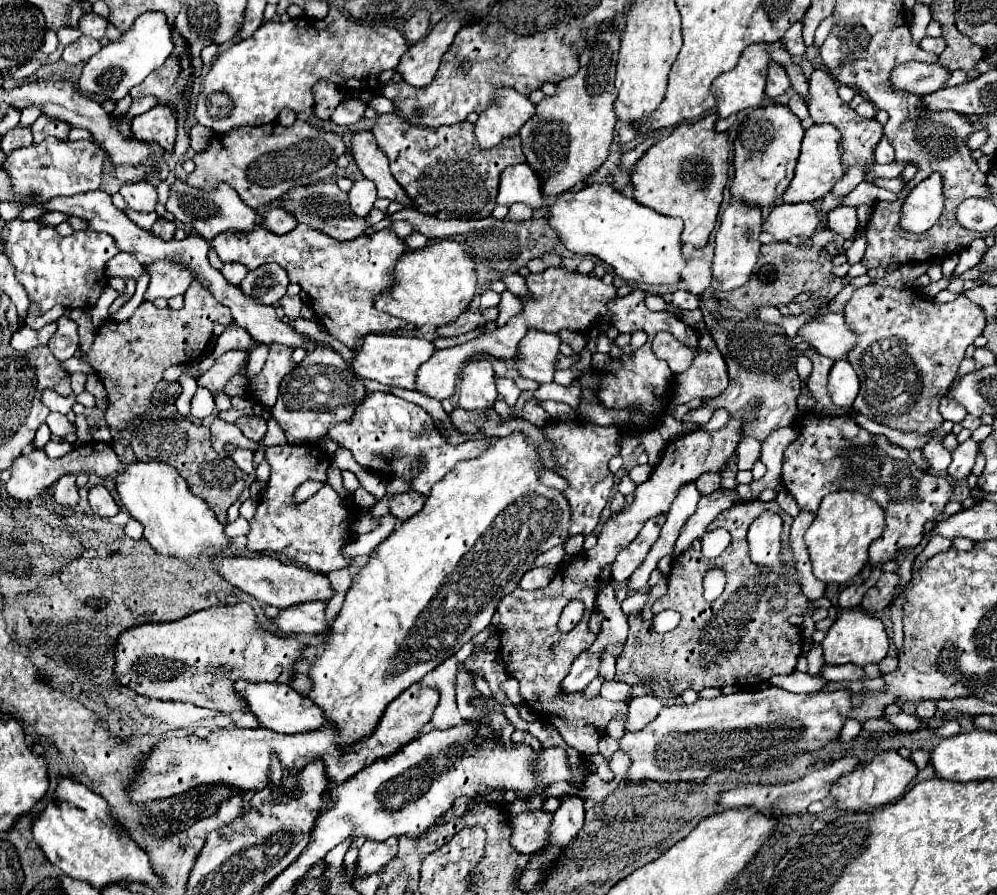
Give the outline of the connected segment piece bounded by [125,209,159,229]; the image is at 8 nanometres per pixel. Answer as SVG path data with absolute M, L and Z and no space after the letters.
M127 209L125 215L127 215L129 219L133 219L133 223L139 225L139 227L143 227L143 229L151 229L151 225L153 225L153 223L157 221L157 217L159 217L155 211L151 211L151 213L137 213L137 211L131 211L131 209Z

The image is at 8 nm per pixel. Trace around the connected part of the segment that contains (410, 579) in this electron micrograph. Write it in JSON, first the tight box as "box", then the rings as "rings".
{"box":[307,433,569,749],"rings":[[[513,433],[509,437],[497,439],[497,443],[487,447],[479,457],[475,457],[471,461],[459,461],[441,481],[437,481],[437,485],[433,485],[433,489],[425,501],[425,507],[417,515],[405,519],[385,541],[381,541],[375,547],[375,551],[369,555],[369,561],[365,563],[365,567],[353,577],[353,585],[347,591],[345,603],[343,603],[337,619],[329,627],[331,635],[325,641],[325,651],[321,653],[321,657],[317,657],[311,663],[311,669],[307,673],[313,683],[313,689],[307,693],[307,697],[325,713],[325,717],[329,719],[329,725],[333,725],[337,729],[337,743],[341,749],[349,749],[357,741],[363,741],[365,737],[369,737],[375,731],[387,705],[399,693],[403,693],[409,685],[417,683],[421,677],[425,677],[429,671],[433,671],[439,663],[443,663],[453,653],[457,653],[461,649],[461,645],[465,645],[473,635],[477,635],[479,631],[489,627],[491,617],[495,615],[497,605],[501,603],[501,597],[505,597],[505,593],[511,593],[519,585],[519,579],[523,577],[523,573],[527,573],[533,567],[535,557],[539,553],[549,551],[555,545],[561,545],[567,539],[567,535],[569,535],[567,533],[569,505],[561,491],[551,489],[537,479],[539,467],[541,467],[539,455],[535,453],[533,445],[527,445],[525,435],[521,435],[521,433]]]}

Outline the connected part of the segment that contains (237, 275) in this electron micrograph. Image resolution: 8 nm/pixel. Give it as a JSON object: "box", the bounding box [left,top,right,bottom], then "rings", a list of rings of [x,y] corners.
{"box":[209,249,247,285],"rings":[[[213,249],[209,251],[209,261],[211,261],[211,265],[213,265],[215,269],[219,269],[219,271],[229,279],[229,283],[233,283],[233,285],[239,285],[239,283],[243,281],[243,277],[247,275],[245,265],[241,265],[241,263],[225,263],[225,261],[221,261],[221,259],[217,257],[217,253],[215,253]]]}

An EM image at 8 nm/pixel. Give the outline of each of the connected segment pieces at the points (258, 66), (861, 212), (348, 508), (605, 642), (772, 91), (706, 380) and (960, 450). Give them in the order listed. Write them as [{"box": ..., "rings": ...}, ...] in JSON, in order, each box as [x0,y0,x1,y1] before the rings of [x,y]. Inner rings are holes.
[{"box":[195,7,409,133],"rings":[[[329,7],[329,15],[323,21],[313,21],[309,17],[291,19],[287,23],[279,21],[265,21],[249,39],[235,43],[227,51],[223,51],[213,67],[209,69],[203,91],[197,97],[195,103],[195,119],[197,123],[213,129],[215,133],[227,133],[241,125],[263,125],[273,123],[281,109],[293,109],[295,113],[311,109],[313,107],[313,91],[311,85],[315,85],[319,79],[333,81],[341,85],[347,91],[361,91],[369,89],[373,79],[385,71],[395,69],[401,55],[409,49],[407,41],[397,29],[391,27],[379,27],[379,29],[363,29],[355,21],[347,19],[343,13],[339,13],[335,7]]]},{"box":[856,205,873,235],"rings":[[[860,205],[856,208],[857,218],[858,218],[858,234],[864,235],[868,221],[871,218],[873,212],[873,207],[868,207],[867,205]]]},{"box":[247,443,359,573],"rings":[[[285,443],[285,445],[275,445],[275,447],[263,447],[263,449],[265,449],[265,459],[267,459],[267,461],[269,461],[269,465],[271,465],[271,477],[269,477],[269,481],[267,481],[267,487],[265,487],[265,493],[263,493],[263,497],[261,497],[261,499],[259,499],[259,505],[257,505],[257,511],[255,511],[255,515],[253,515],[253,519],[251,519],[251,521],[249,521],[249,523],[251,523],[251,531],[249,531],[249,535],[247,535],[247,549],[249,549],[249,551],[259,551],[259,553],[273,553],[273,555],[279,555],[279,557],[289,557],[289,559],[293,559],[293,561],[295,561],[295,563],[299,563],[299,565],[301,565],[301,567],[305,567],[305,569],[311,569],[311,571],[319,571],[319,573],[329,573],[329,571],[335,571],[335,569],[343,569],[343,567],[349,567],[349,565],[351,565],[351,561],[349,561],[349,559],[345,559],[345,557],[343,557],[343,553],[341,553],[341,549],[343,549],[343,547],[345,547],[345,545],[347,545],[347,539],[349,539],[349,537],[351,537],[351,527],[353,527],[353,523],[355,523],[355,521],[357,521],[357,517],[359,517],[359,511],[357,511],[357,507],[355,507],[355,505],[345,505],[345,503],[343,503],[343,499],[341,499],[341,497],[339,497],[339,495],[337,495],[337,493],[335,493],[335,489],[333,489],[333,487],[331,487],[331,485],[329,485],[329,483],[325,483],[325,482],[326,482],[326,479],[327,479],[327,474],[326,474],[326,472],[327,472],[327,469],[328,469],[328,467],[329,467],[329,465],[330,465],[330,462],[331,462],[331,460],[330,460],[330,457],[329,457],[329,455],[327,455],[327,454],[326,454],[326,453],[323,453],[323,451],[321,451],[321,449],[319,449],[319,447],[317,447],[317,445],[289,445],[289,443]],[[307,479],[313,479],[313,481],[323,481],[323,483],[325,483],[325,485],[323,485],[323,487],[321,487],[321,489],[319,489],[319,491],[317,491],[317,493],[315,493],[315,495],[311,495],[311,497],[309,497],[309,499],[307,499],[307,501],[303,501],[303,503],[297,503],[297,501],[295,501],[295,489],[297,489],[297,487],[299,487],[299,485],[301,485],[301,483],[305,483],[305,481],[307,481]]]},{"box":[589,583,629,681],"rings":[[[603,583],[599,587],[595,609],[603,615],[603,623],[597,641],[589,647],[589,651],[603,651],[599,675],[605,677],[605,681],[611,681],[615,677],[615,659],[621,655],[629,631],[627,619],[619,607],[619,601],[615,599],[611,583]]]},{"box":[765,63,791,99],"rings":[[[769,63],[769,69],[767,69],[767,87],[765,87],[765,93],[775,99],[777,95],[783,95],[787,89],[791,87],[789,83],[789,77],[785,73],[785,69],[779,65],[779,63]]]},{"box":[672,333,729,405],"rings":[[[703,333],[699,341],[701,349],[695,355],[691,367],[677,375],[672,398],[675,405],[686,404],[695,397],[703,399],[717,397],[725,391],[729,383],[727,365],[715,341],[709,337],[709,333]]]},{"box":[947,439,979,481],"rings":[[[967,439],[965,443],[961,443],[961,445],[953,451],[953,463],[949,465],[947,473],[949,473],[953,479],[957,479],[957,481],[965,479],[965,477],[971,473],[973,465],[975,465],[975,455],[977,455],[977,451],[979,451],[979,443],[975,443],[973,439]]]}]

